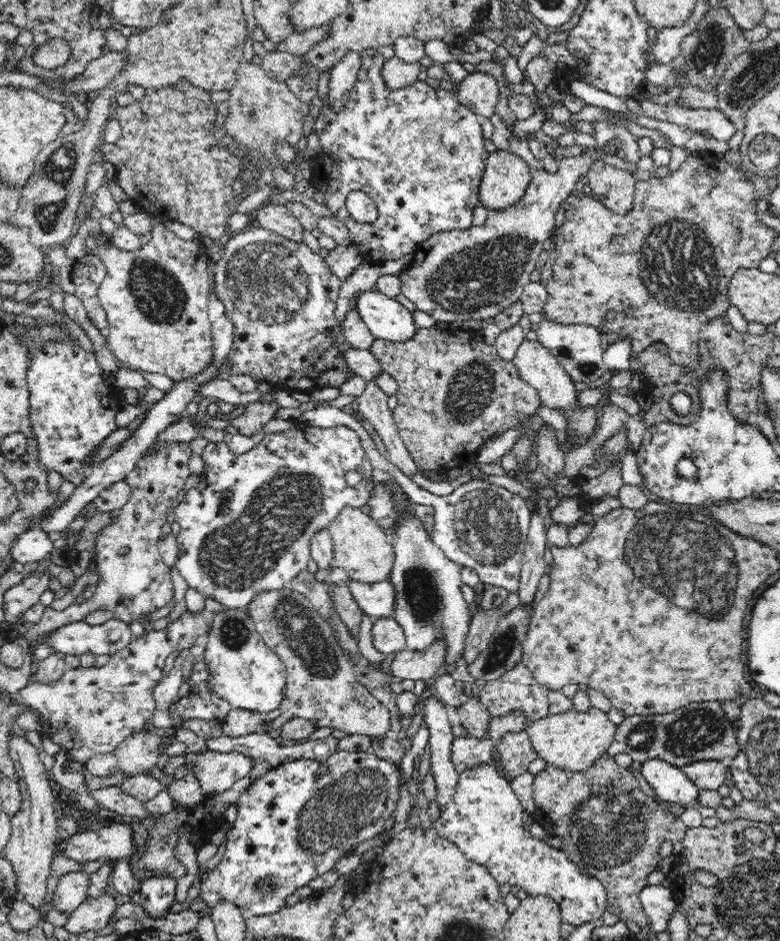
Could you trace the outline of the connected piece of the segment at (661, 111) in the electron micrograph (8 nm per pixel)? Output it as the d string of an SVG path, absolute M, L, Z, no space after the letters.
M648 99L639 101L643 114L658 120L674 122L696 133L710 135L716 140L730 140L736 127L720 109L688 109L680 104L656 105Z

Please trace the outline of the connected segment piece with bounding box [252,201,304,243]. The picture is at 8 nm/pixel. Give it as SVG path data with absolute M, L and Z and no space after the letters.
M266 202L252 215L252 221L288 240L304 243L304 228L286 206Z

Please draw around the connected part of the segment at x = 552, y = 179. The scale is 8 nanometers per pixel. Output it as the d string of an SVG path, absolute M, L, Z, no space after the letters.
M586 150L586 154L578 156L577 158L564 158L558 161L559 168L556 174L548 174L548 172L544 170L534 172L523 198L518 203L510 206L510 208L502 210L502 212L491 212L488 216L488 220L486 220L486 223L482 226L471 225L470 228L466 228L466 230L440 231L434 233L430 238L421 242L421 244L416 245L413 250L410 266L408 266L406 270L402 270L401 274L398 275L399 280L401 281L400 294L403 294L408 300L410 300L410 302L413 302L416 309L426 312L426 314L432 316L437 322L448 324L461 320L493 321L497 314L500 314L502 311L506 310L506 308L522 300L525 287L531 282L531 274L533 274L536 269L535 264L538 262L538 256L540 256L540 252L544 250L542 246L544 246L544 242L546 242L548 238L552 238L550 232L552 232L552 228L554 228L555 214L557 210L561 207L563 202L569 198L570 192L572 193L574 191L575 183L579 181L580 176L587 175L594 162L600 162L599 156L592 151L589 152L589 150Z

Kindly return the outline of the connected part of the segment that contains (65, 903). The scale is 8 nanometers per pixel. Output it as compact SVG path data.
M69 872L62 875L49 902L52 909L67 918L70 917L88 895L88 878L89 875L84 872Z

